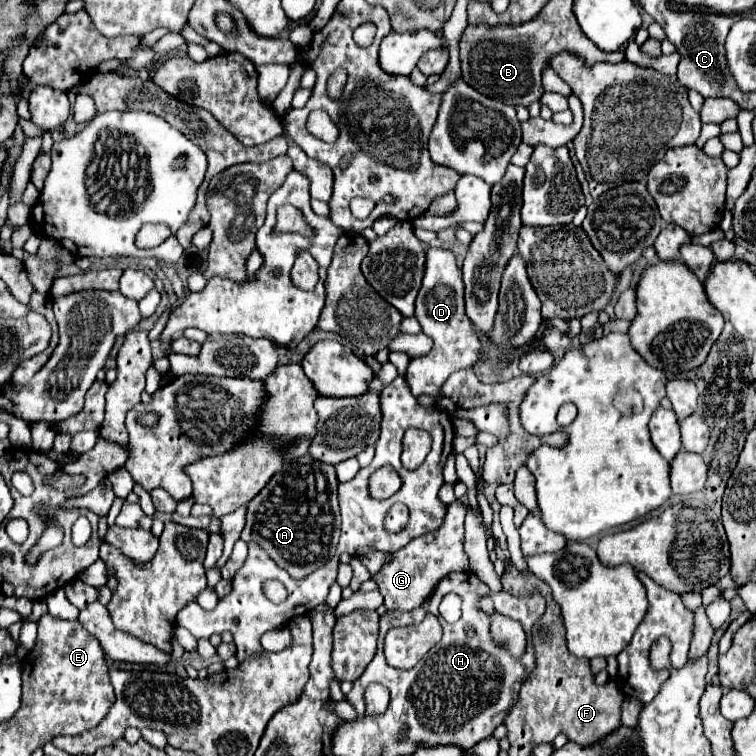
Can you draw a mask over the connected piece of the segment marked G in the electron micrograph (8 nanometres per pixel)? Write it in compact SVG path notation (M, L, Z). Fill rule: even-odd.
M458 501L448 505L447 516L439 532L429 532L411 540L407 546L397 550L377 574L371 576L385 598L387 610L413 610L423 604L423 600L433 592L443 576L447 576L449 572L469 570L469 560L463 550L465 515L466 509Z

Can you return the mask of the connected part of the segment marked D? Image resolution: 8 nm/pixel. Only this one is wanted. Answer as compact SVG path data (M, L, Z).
M447 248L427 250L425 276L415 302L415 318L419 320L423 332L433 338L433 348L429 354L409 362L405 380L415 396L429 394L435 398L435 402L439 402L443 398L441 386L447 382L447 378L457 370L471 368L479 356L479 338L469 318L465 316L461 270L455 266L455 256Z

